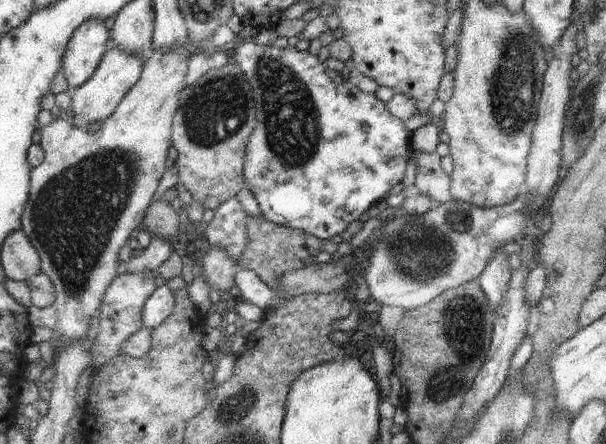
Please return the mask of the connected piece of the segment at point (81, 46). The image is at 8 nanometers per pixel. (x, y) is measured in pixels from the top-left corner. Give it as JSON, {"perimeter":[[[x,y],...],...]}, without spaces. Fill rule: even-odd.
{"perimeter":[[[98,19],[84,23],[74,32],[61,68],[70,90],[80,88],[97,74],[110,49],[111,35],[104,21]]]}

